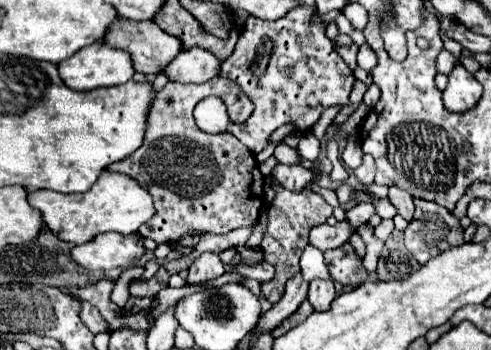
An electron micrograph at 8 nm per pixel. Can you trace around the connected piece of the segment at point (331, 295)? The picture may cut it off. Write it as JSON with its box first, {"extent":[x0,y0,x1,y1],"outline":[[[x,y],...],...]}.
{"extent":[308,279,336,311],"outline":[[[320,279],[310,281],[308,301],[314,307],[314,311],[328,311],[332,299],[336,299],[336,289],[332,281],[320,281]]]}

